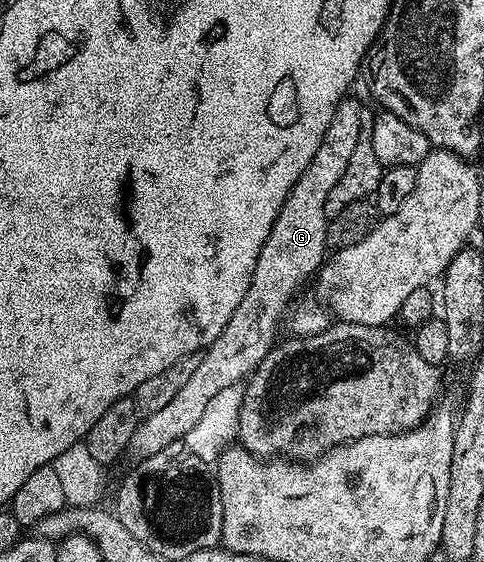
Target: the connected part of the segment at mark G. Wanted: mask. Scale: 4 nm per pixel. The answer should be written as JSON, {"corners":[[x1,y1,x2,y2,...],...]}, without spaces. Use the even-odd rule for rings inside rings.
{"corners":[[345,98,335,107,333,122,329,122,329,130,325,130,325,138,321,138,321,146,317,146,313,162,305,166,305,174,297,178,285,206,281,206,281,214,277,214,277,222,273,222,273,230,257,258,251,285,249,290,245,290,245,298,241,298,241,306,233,310,233,318,229,318,225,330,221,330,219,337,202,353,197,374,185,382,184,388,173,398,173,402,169,402,169,406,140,419,129,449,136,461,147,460,169,445,179,444,189,430,197,426,201,414,205,414,205,406,213,402,213,397,228,386,242,385,275,347,275,335,279,332,287,303,294,298,299,284,320,271,329,252,329,217,325,214,325,198,329,190,337,186,341,174,345,174,345,166,349,166,349,157,357,147,361,118,365,114,365,108,351,99]]}

